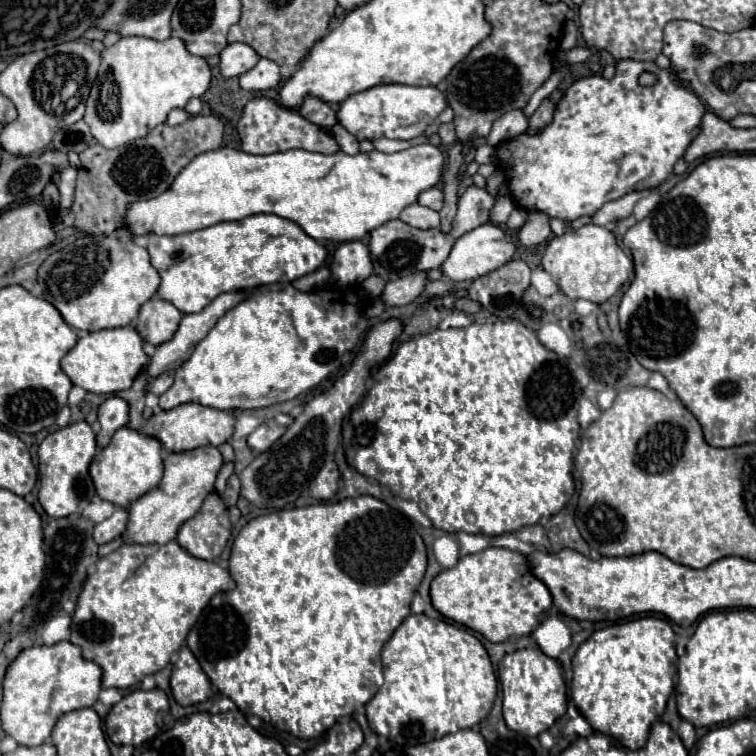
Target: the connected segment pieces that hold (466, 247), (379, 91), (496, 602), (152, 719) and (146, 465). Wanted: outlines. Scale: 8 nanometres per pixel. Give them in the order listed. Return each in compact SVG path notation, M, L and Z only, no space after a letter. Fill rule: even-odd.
M488 222L488 224L482 224L482 226L474 228L474 230L470 230L462 238L458 238L456 244L452 246L450 256L446 258L446 262L440 268L442 268L444 276L448 276L452 282L474 280L478 276L484 276L484 274L504 266L506 262L512 260L514 254L516 254L516 244L506 238L506 232L500 226Z
M380 84L346 98L338 110L338 122L352 132L358 140L414 140L430 126L446 108L446 96L436 86L406 86L406 84Z
M486 548L478 554L468 554L458 560L454 568L442 570L430 584L432 606L446 618L480 632L490 642L504 642L510 636L528 636L552 608L552 596L548 588L530 572L528 560L520 552L510 552L504 548Z
M154 688L148 692L134 690L126 694L118 704L112 706L110 714L106 716L106 734L118 746L130 744L130 746L138 747L156 737L162 726L162 718L168 714L168 710L170 710L168 698L160 688Z
M120 428L110 444L102 450L96 452L92 464L90 464L90 476L94 480L96 492L102 500L108 500L112 504L128 506L136 498L140 498L144 492L154 488L164 472L164 462L162 462L162 444L160 440L142 434L132 428Z

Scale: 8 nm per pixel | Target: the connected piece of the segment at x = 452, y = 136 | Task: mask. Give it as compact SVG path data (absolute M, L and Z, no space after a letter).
M440 124L438 128L438 136L442 140L444 146L450 146L456 140L456 132L454 132L454 124Z

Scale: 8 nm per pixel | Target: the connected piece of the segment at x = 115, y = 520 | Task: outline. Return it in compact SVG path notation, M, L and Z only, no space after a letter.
M118 510L110 518L96 524L94 526L94 542L96 544L106 544L106 542L112 542L114 538L118 538L126 528L126 520L128 520L128 512Z

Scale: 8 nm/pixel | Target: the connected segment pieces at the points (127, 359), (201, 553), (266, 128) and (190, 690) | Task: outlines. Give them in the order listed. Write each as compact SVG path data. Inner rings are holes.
M130 326L98 330L86 334L78 340L78 344L62 358L62 370L66 376L80 388L94 394L114 394L132 386L134 378L148 364L148 354L144 352L144 340L138 330Z
M210 492L198 514L180 526L176 542L194 558L216 560L222 554L230 534L232 524L228 508L216 492Z
M260 96L256 100L250 100L244 108L244 114L238 122L238 134L240 134L240 142L242 142L242 150L248 154L274 154L274 152L286 152L292 148L302 148L302 150L310 150L310 152L320 152L320 154L334 154L338 152L338 144L334 140L334 136L326 130L322 130L320 126L308 122L306 118L302 118L298 112L288 110L284 106L280 106L276 100L270 100L266 96Z
M182 646L178 652L178 658L172 666L170 686L176 702L182 706L204 702L212 694L210 680L204 674L198 660L194 658L194 654L188 650L188 646Z

